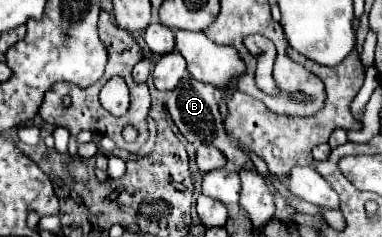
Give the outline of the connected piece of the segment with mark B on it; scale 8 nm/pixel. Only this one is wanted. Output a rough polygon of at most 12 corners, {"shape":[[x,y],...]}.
{"shape":[[192,77],[166,107],[188,143],[212,145],[254,165],[228,137],[212,85]]}

